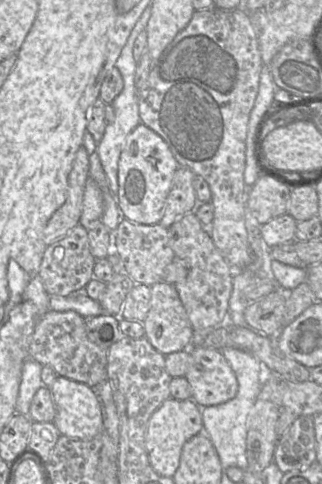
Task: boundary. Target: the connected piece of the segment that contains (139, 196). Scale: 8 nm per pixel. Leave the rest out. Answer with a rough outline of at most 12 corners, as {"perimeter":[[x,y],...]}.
{"perimeter":[[144,124],[118,164],[118,206],[143,225],[161,221],[179,167]]}

